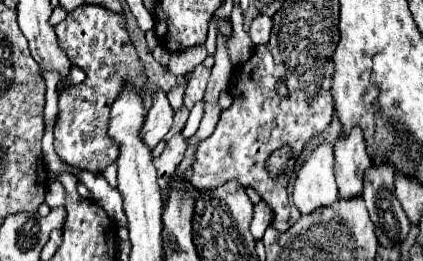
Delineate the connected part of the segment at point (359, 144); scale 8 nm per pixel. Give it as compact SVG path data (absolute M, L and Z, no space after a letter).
M359 125L351 129L349 135L339 135L333 145L335 155L335 177L341 199L351 199L363 191L363 171L371 167L371 157L367 155L367 145Z

